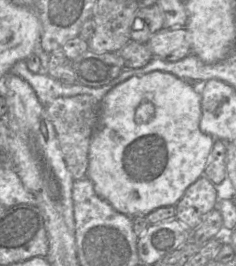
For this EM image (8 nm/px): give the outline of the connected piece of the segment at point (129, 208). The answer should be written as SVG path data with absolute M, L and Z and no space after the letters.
M153 71L144 75L132 76L114 86L102 99L98 128L95 130L89 145L87 178L93 185L95 193L107 201L116 211L129 217L146 216L164 206L175 206L183 197L186 189L204 175L215 139L200 130L201 94L186 79L162 71Z

